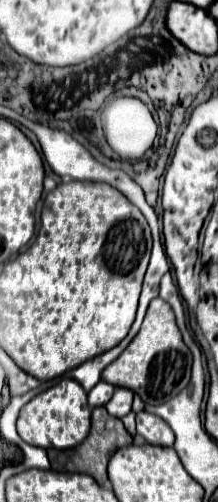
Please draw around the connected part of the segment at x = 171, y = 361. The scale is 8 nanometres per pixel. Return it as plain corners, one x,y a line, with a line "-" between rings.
153,299
149,303
147,315
143,319
143,325
137,333
137,337
131,341
131,345
105,369
103,381
115,385
115,387
125,387
137,393
143,403
147,405
161,405
169,401
169,397
175,397
189,385
191,377
191,351
181,339
181,333
177,329
173,309
169,309
169,303
163,299

